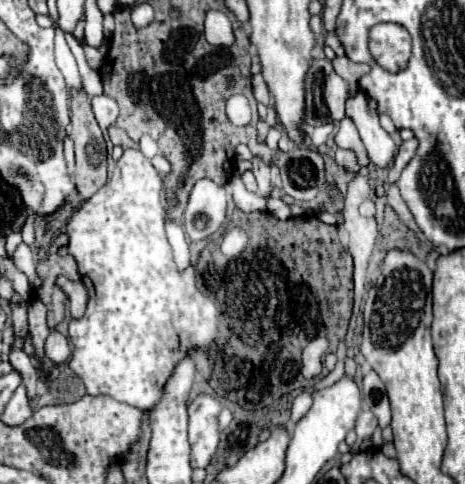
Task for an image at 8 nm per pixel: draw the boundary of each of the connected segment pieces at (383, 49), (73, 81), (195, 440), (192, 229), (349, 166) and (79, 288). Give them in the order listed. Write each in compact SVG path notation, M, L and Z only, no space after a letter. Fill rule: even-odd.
M377 24L371 28L369 48L383 68L399 70L409 60L411 36L399 24Z
M53 24L53 28L55 28L55 60L57 60L57 68L61 70L69 90L81 90L81 76L76 60L73 58L67 42L65 42L65 34L61 32L59 24Z
M197 394L187 404L191 466L193 468L205 468L211 462L219 446L217 416L221 408L223 408L221 402L209 394Z
M199 180L189 196L185 210L185 232L191 240L205 240L225 220L227 194L223 186L211 180Z
M337 150L335 160L337 160L339 166L343 166L343 168L349 170L349 172L357 172L357 170L359 170L359 166L357 166L357 156L355 156L353 152L349 152L349 150Z
M61 278L61 288L69 298L69 314L71 318L81 318L87 306L87 290L83 282L73 282L67 278Z

